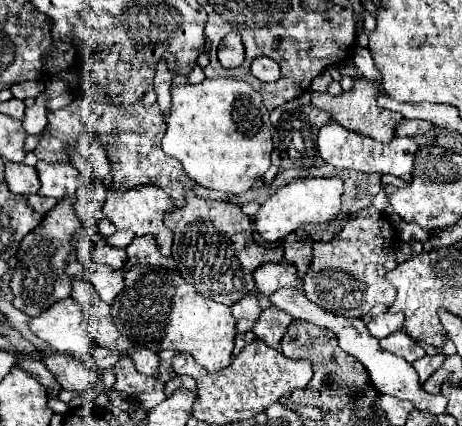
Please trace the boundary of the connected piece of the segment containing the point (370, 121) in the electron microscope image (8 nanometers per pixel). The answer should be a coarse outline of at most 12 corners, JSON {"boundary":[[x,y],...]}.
{"boundary":[[366,78],[342,96],[311,92],[312,106],[340,126],[382,144],[398,112],[380,110],[384,94]]}

